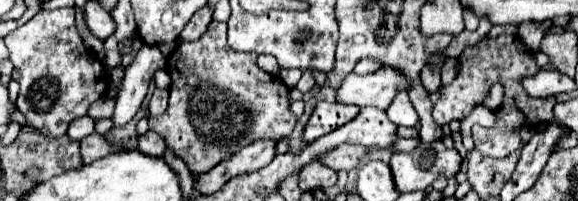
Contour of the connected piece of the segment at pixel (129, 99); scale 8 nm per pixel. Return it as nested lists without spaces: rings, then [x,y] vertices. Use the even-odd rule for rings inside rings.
[[[143,45],[139,49],[135,59],[129,63],[129,67],[125,67],[123,85],[113,115],[115,125],[125,125],[135,117],[147,95],[149,79],[155,75],[157,69],[165,67],[165,61],[167,61],[165,55],[155,45]]]

